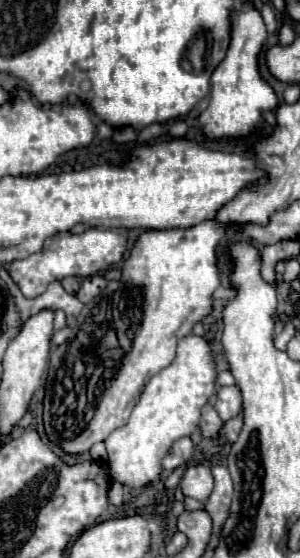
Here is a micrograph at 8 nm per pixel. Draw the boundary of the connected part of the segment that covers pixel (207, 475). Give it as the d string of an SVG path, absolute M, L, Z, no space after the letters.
M194 463L188 465L186 473L180 479L182 493L186 497L198 499L198 501L206 501L208 495L212 493L212 473L210 473L210 465L208 463Z

